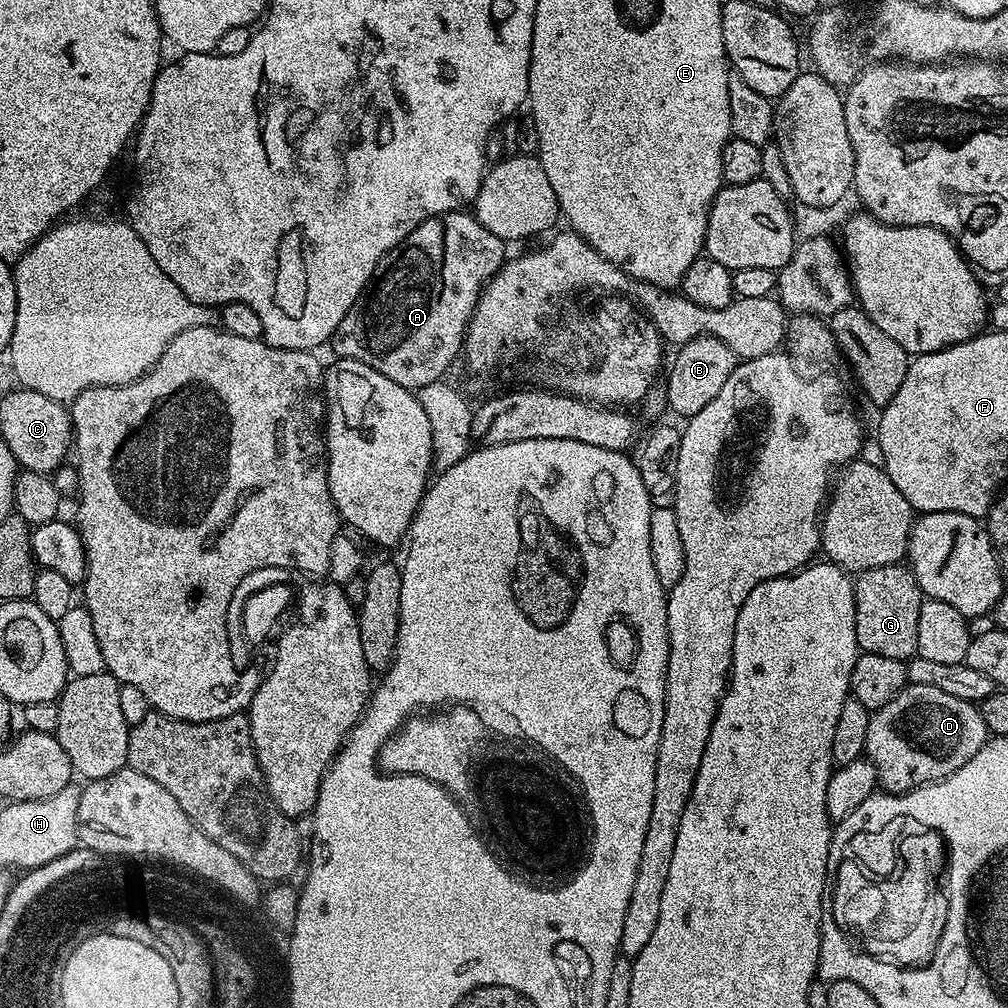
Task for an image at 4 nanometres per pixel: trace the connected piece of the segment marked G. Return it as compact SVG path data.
M903 563L891 564L890 566L874 566L872 570L866 570L855 577L854 587L854 622L856 623L856 647L860 652L869 652L870 654L882 654L882 658L894 658L895 660L909 661L916 656L916 647L918 646L918 614L920 607L924 605L925 597L920 591L918 582L914 578L911 567Z

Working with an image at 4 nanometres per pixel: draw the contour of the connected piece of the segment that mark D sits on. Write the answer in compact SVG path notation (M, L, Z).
M907 683L886 706L871 713L864 756L874 766L879 787L889 794L899 794L954 774L989 739L986 722L973 701L942 694L935 686Z

